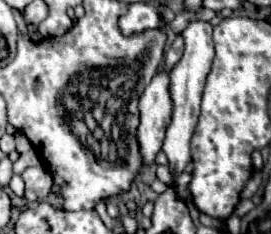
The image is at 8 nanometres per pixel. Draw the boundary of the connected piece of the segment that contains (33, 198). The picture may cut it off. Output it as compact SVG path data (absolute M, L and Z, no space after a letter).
M31 166L23 170L21 178L25 180L25 198L27 202L41 202L49 196L49 188L53 184L53 176L47 166Z

